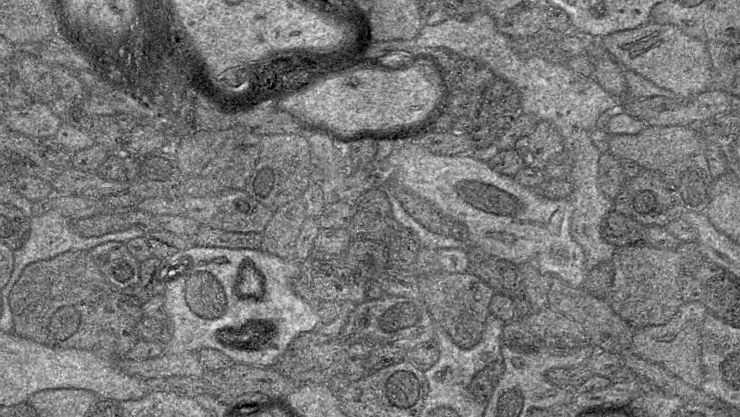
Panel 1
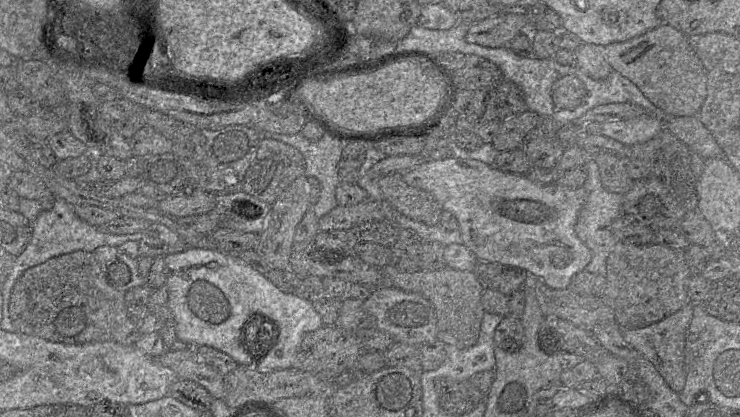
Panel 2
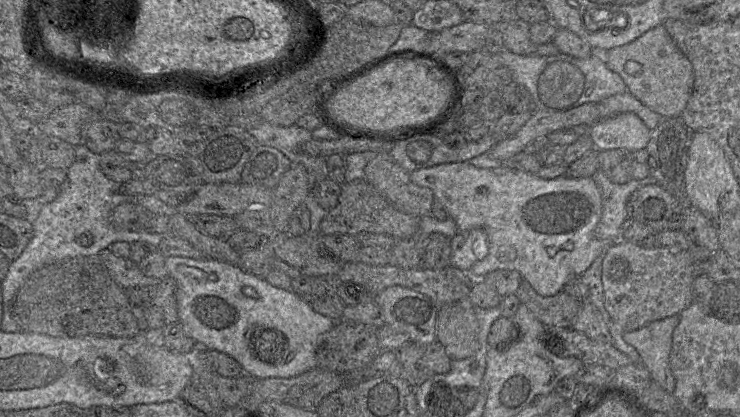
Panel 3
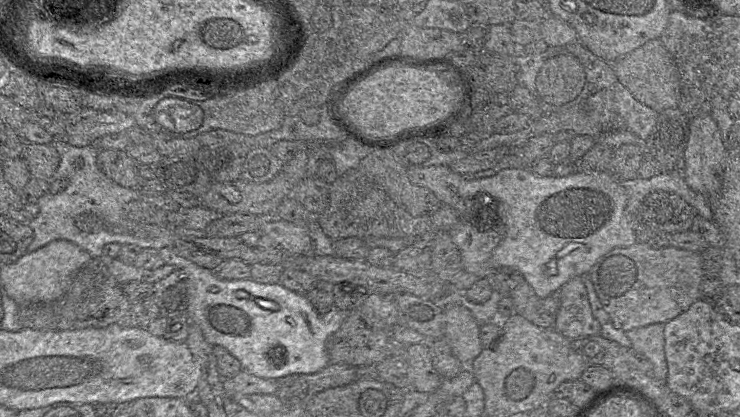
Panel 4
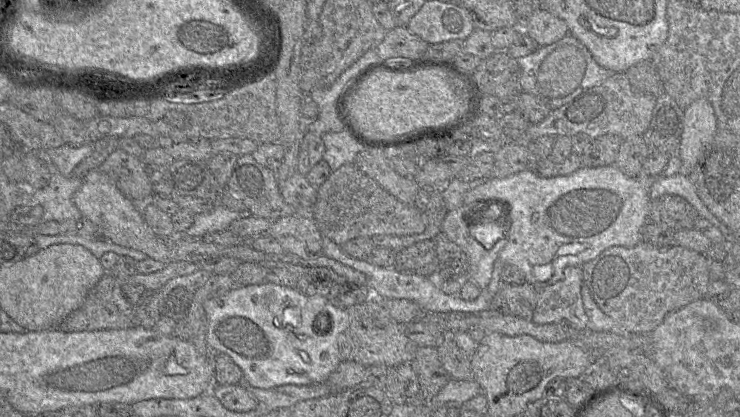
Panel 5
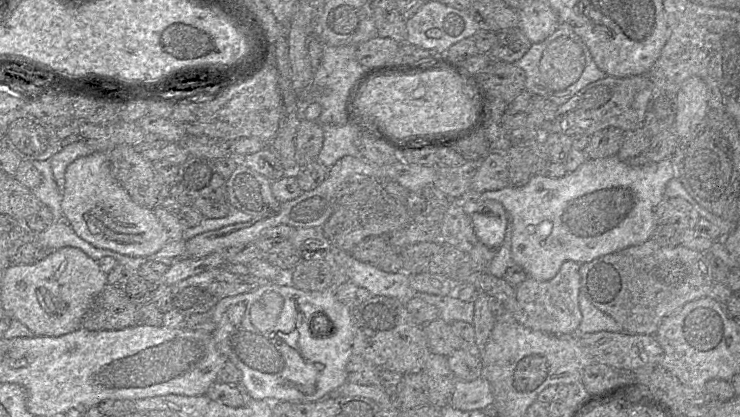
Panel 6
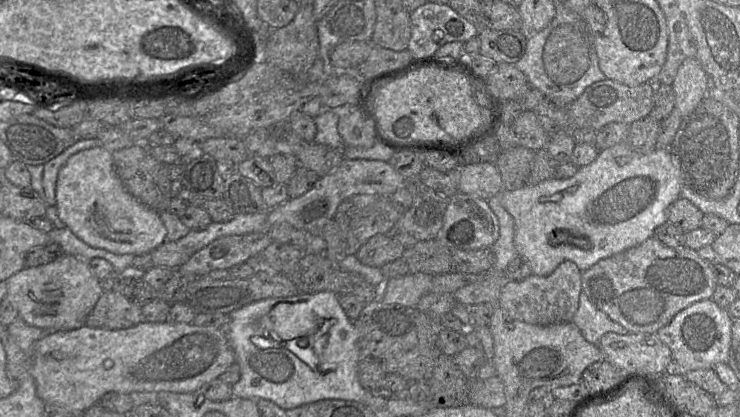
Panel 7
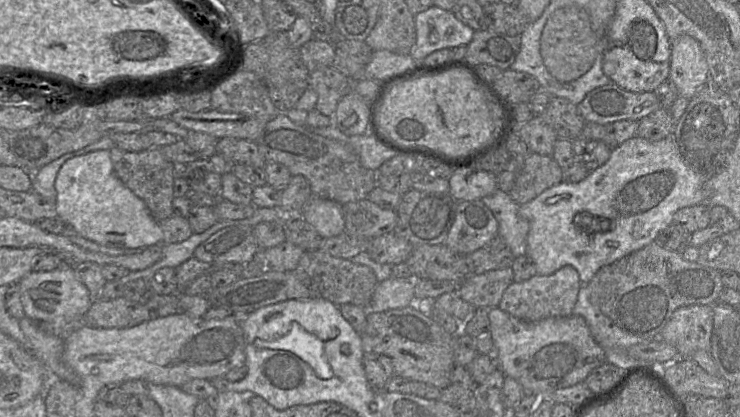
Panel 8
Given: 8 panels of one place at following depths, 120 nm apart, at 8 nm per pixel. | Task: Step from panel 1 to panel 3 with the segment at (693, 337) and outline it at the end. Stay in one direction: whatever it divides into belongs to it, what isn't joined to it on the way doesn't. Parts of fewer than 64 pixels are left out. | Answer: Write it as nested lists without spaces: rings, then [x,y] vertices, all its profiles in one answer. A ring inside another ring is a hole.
[[[679,314],[628,332],[623,332],[624,341],[635,348],[641,363],[649,372],[651,380],[667,392],[673,393],[675,378],[670,368],[672,334],[679,323]]]

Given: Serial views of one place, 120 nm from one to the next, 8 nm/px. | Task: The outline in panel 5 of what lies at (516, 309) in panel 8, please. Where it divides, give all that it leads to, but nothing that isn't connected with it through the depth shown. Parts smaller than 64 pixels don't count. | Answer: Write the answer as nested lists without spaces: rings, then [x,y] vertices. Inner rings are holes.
[[[581,266],[564,269],[562,278],[552,285],[538,288],[538,301],[531,317],[536,324],[563,324],[576,330],[587,329],[581,288]]]

